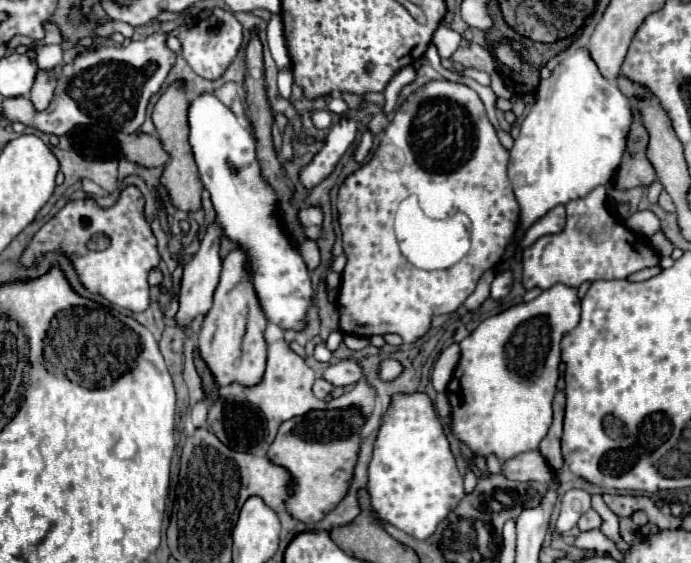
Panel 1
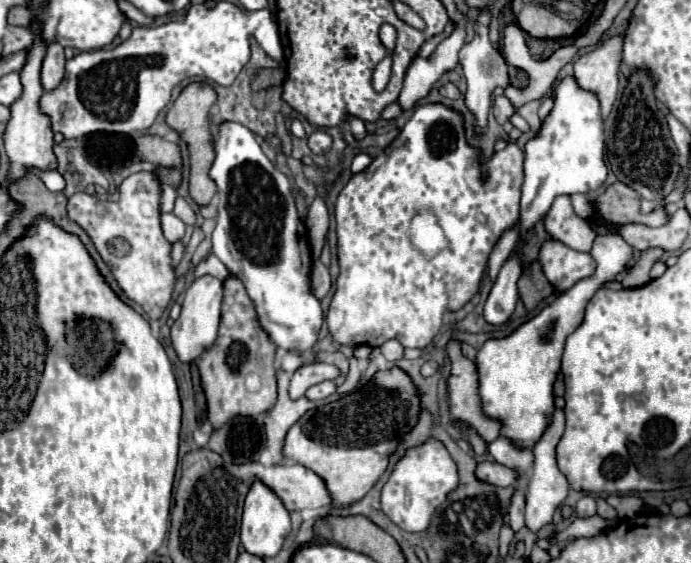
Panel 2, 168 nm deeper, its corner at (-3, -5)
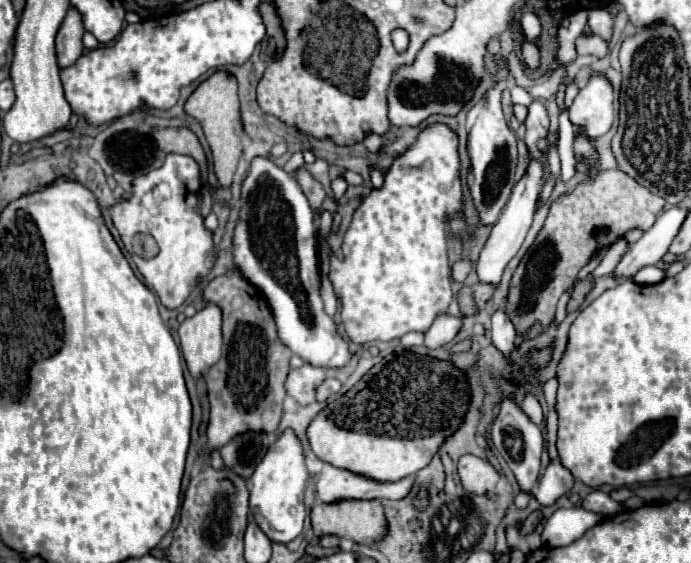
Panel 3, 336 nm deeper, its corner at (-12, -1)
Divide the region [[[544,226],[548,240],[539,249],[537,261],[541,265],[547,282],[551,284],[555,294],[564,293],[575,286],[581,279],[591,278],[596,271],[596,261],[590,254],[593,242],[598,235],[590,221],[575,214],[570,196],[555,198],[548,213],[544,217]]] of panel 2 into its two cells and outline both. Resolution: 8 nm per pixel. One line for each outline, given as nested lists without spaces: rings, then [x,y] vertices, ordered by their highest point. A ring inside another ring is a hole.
[[[570,196],[555,198],[544,217],[546,236],[550,240],[560,241],[571,249],[591,252],[593,242],[598,235],[590,221],[575,214]]]
[[[550,239],[541,245],[536,260],[555,294],[564,293],[581,279],[591,278],[597,267],[590,252],[577,251]]]

